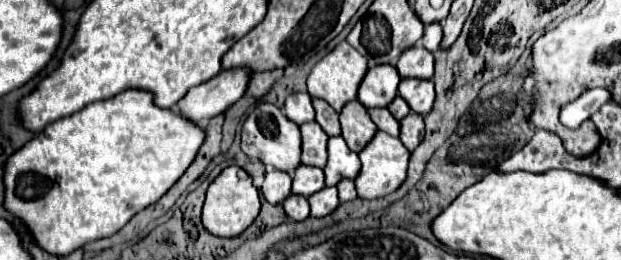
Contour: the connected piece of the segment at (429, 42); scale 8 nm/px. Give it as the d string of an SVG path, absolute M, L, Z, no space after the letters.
M430 23L430 25L426 25L420 43L422 43L428 51L436 53L436 51L440 49L440 41L442 41L442 25L440 25L440 23Z

